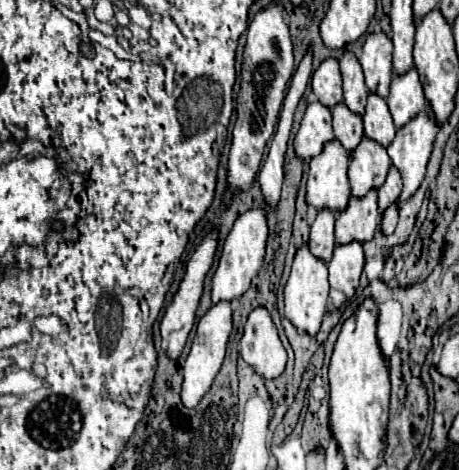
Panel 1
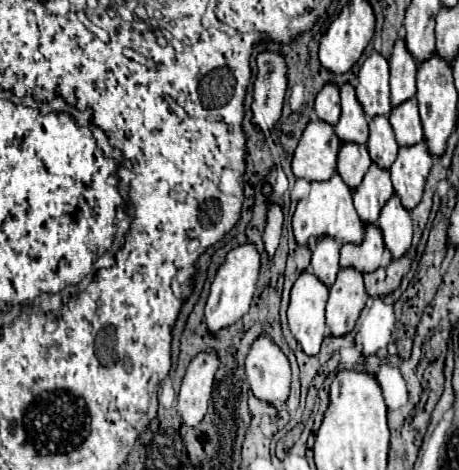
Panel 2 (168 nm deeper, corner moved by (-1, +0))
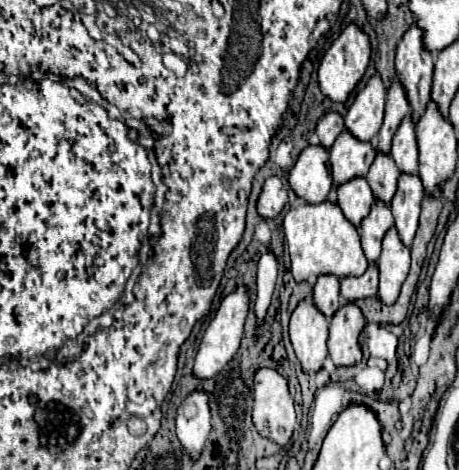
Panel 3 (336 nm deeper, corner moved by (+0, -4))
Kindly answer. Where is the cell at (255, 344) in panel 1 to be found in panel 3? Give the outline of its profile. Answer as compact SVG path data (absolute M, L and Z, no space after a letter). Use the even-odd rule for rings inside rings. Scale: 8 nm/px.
M258 369L254 377L254 425L258 433L280 447L290 443L296 429L294 401L286 379L276 369Z

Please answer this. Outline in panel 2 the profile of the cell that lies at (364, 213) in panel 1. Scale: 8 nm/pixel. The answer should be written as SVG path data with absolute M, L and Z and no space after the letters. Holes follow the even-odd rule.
M363 223L363 243L341 245L341 267L355 267L361 273L383 265L383 235L375 223Z

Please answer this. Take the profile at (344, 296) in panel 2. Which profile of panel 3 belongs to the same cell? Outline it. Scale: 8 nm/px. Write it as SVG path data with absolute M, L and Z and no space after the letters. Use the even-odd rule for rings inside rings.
M344 303L344 307L334 313L330 323L328 353L336 367L352 367L362 361L360 333L364 327L366 321L362 311L354 303Z

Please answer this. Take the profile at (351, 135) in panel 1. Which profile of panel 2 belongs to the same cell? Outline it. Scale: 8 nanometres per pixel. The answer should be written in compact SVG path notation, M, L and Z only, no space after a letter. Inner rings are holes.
M341 143L337 173L351 189L355 189L361 183L369 163L371 163L371 157L365 145L359 147L359 143Z

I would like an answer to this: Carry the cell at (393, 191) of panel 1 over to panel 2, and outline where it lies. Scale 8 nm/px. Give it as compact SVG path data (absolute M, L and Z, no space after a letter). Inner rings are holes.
M393 193L391 199L383 205L377 225L381 227L385 247L391 251L393 257L401 257L411 245L413 225L409 211L403 207L403 203L399 203L399 195Z

